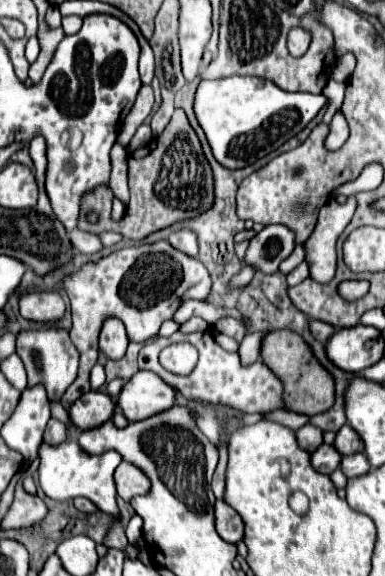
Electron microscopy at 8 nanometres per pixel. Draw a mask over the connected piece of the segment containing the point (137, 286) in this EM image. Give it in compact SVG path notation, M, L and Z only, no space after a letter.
M159 240L155 244L123 248L95 264L85 264L79 272L65 278L63 286L71 298L71 340L81 354L79 374L61 398L63 408L69 410L77 398L91 390L89 372L97 364L99 332L107 318L119 318L125 324L127 338L131 342L147 342L157 336L163 320L173 318L183 300L205 300L211 290L211 278L197 258L189 258L175 250L169 242Z

